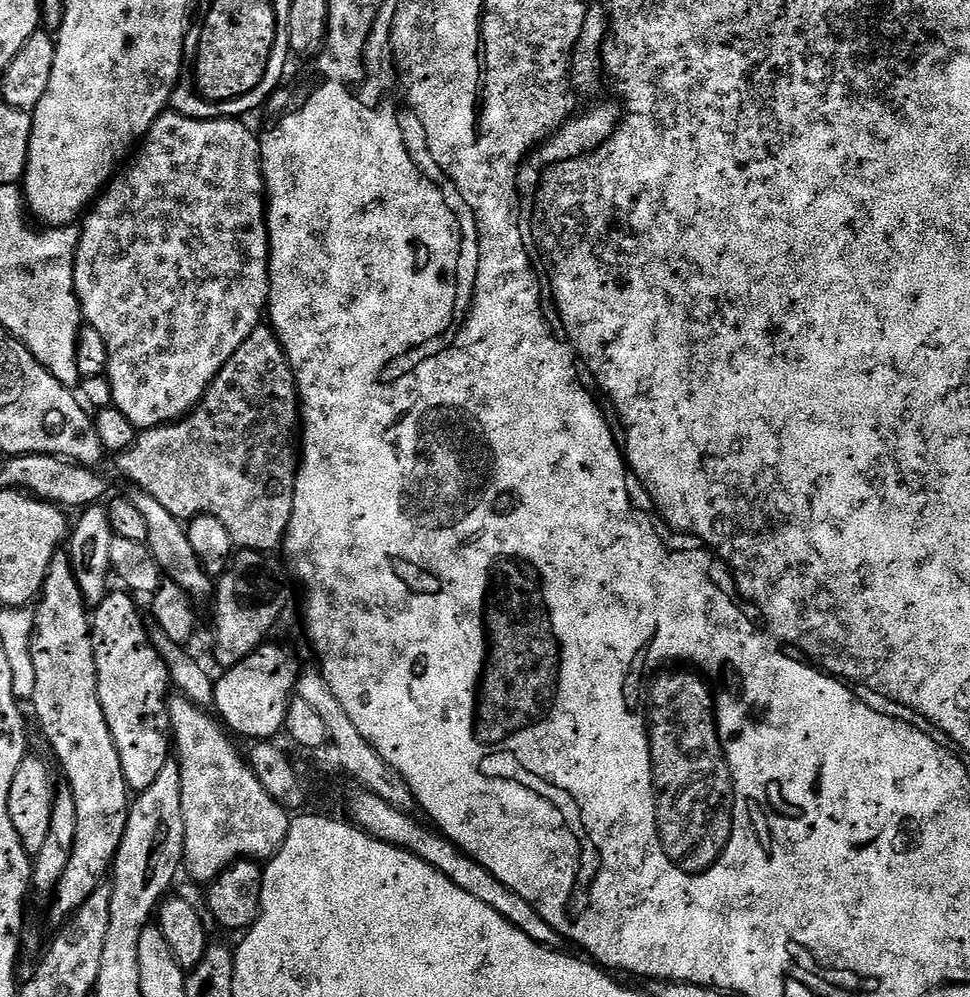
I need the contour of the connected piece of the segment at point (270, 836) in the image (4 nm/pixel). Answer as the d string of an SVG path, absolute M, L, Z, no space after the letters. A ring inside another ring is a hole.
M176 694L168 701L170 740L182 774L182 868L196 882L211 882L236 860L271 860L282 842L286 842L290 823L289 809L266 792L266 786L258 782L242 752L228 741L229 735L208 715L185 696Z

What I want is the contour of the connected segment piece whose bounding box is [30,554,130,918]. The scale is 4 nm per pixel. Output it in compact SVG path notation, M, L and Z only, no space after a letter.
M64 554L53 557L44 586L34 604L32 657L36 681L30 704L31 707L36 707L36 720L64 771L63 779L74 794L74 806L78 806L78 834L74 834L70 862L66 862L66 870L62 870L62 878L56 883L56 901L52 904L54 915L67 918L78 910L78 906L82 906L82 902L86 902L86 898L90 898L90 894L94 894L94 890L101 888L109 875L112 861L115 860L116 851L122 842L122 834L126 834L130 789L126 774L122 774L122 758L118 758L118 750L114 746L110 726L106 726L106 714L102 714L102 702L98 698L90 609L84 602L82 590L78 590L72 561Z

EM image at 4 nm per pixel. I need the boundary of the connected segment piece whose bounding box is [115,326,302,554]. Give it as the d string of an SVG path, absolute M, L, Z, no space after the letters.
M261 326L250 333L246 342L242 342L242 346L238 346L238 350L234 350L234 354L230 354L226 366L222 366L222 370L218 370L214 382L210 382L204 397L183 420L162 424L159 428L145 428L137 431L134 443L115 457L116 468L129 480L129 485L141 488L143 492L150 494L150 498L156 499L161 506L166 506L166 510L170 510L170 514L174 514L177 520L187 522L194 519L195 516L213 516L218 518L218 522L222 522L222 526L226 526L233 545L237 549L272 554L283 545L284 535L290 524L290 514L294 510L294 482L298 467L298 429L301 424L300 396L296 391L296 379L290 362L271 327Z

